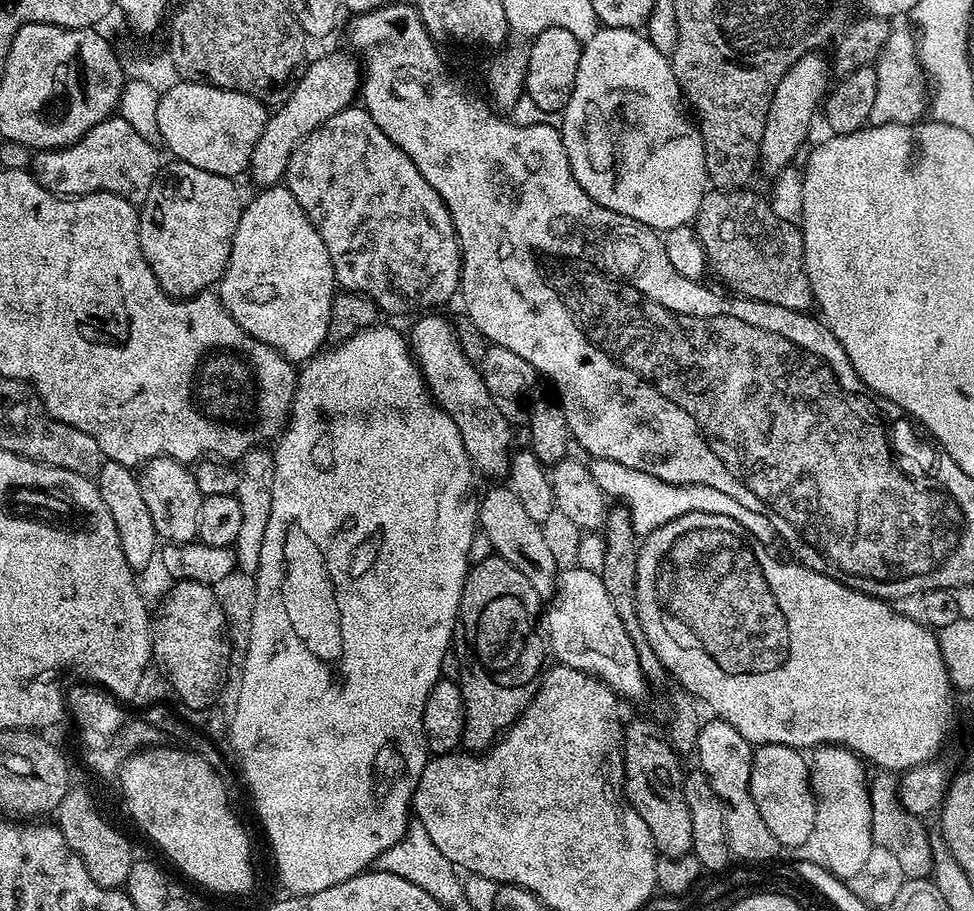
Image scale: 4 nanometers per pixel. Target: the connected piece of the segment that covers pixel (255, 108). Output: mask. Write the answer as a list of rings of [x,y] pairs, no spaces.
[[[176,82],[173,88],[159,93],[158,130],[160,140],[173,153],[175,159],[186,162],[190,166],[198,166],[198,170],[210,170],[210,174],[239,177],[239,172],[252,163],[252,151],[268,121],[269,109],[255,96],[247,96],[241,92],[231,92],[225,88],[215,88],[213,84],[199,82]]]

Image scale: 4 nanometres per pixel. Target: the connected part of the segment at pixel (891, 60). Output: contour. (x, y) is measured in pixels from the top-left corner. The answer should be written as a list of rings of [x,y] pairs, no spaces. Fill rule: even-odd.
[[[893,27],[879,56],[874,61],[878,78],[878,94],[870,109],[868,124],[915,124],[925,119],[930,108],[929,85],[920,56],[916,53],[916,37],[904,28]]]

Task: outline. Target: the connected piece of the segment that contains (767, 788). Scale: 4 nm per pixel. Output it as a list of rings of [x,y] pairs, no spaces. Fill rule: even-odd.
[[[781,744],[759,745],[752,754],[750,794],[754,794],[754,802],[758,805],[758,811],[762,813],[762,819],[770,829],[770,834],[774,834],[774,838],[778,838],[781,849],[800,848],[807,840],[809,843],[815,837],[816,796],[812,792],[810,764],[803,751],[787,748]]]

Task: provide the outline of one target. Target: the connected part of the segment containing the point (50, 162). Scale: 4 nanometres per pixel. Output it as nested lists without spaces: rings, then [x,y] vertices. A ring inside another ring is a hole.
[[[113,114],[95,124],[81,140],[75,140],[65,148],[37,151],[33,155],[30,171],[48,192],[69,198],[91,192],[112,192],[139,206],[144,203],[146,194],[150,194],[150,186],[162,167],[156,147],[153,141],[142,138],[130,122]]]

